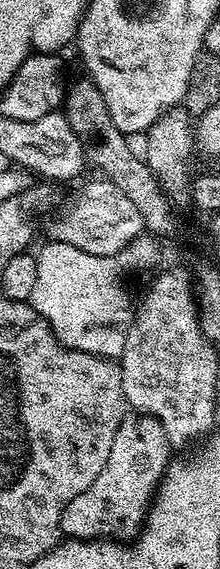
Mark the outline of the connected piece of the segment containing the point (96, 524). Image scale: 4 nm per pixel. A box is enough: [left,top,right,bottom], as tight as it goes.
[61,411,172,541]

